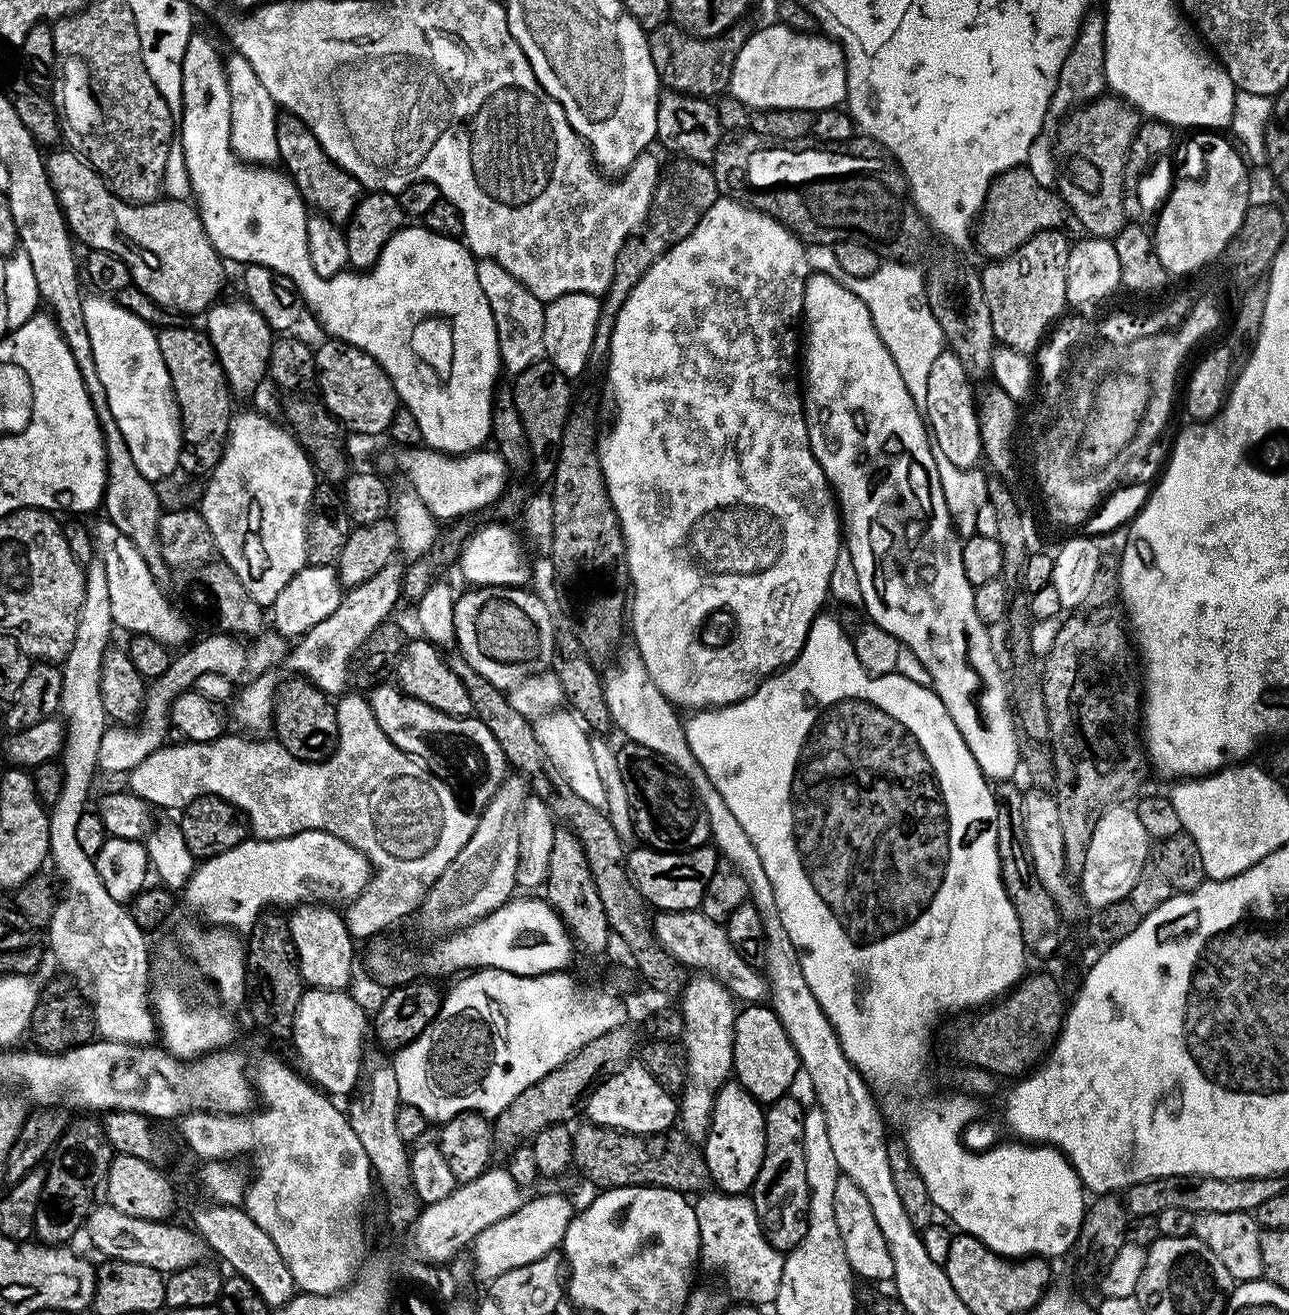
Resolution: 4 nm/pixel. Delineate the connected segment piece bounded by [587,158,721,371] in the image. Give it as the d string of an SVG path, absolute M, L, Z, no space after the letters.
M683 158L677 161L677 164L666 168L666 174L661 175L656 185L656 193L652 195L652 208L648 211L644 227L635 238L624 245L614 262L614 278L602 297L598 326L594 330L593 345L588 355L589 371L603 369L608 358L616 319L626 298L636 289L636 283L654 266L660 256L695 230L699 220L721 197L714 174L707 163Z

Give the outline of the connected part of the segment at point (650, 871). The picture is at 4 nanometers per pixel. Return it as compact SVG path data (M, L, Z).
M636 846L627 853L626 867L638 894L642 894L645 904L653 909L660 912L697 911L702 894L706 894L706 886L718 867L718 853L712 846L692 848L689 852L657 852L655 848Z

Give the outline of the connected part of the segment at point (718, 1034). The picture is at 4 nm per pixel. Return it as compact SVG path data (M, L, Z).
M696 974L683 985L678 1009L684 1020L682 1051L686 1079L678 1096L678 1120L684 1129L683 1135L692 1142L702 1142L708 1136L708 1127L712 1117L712 1107L716 1095L723 1084L729 1083L733 1075L732 1059L734 1050L734 1022L738 1004L712 975Z

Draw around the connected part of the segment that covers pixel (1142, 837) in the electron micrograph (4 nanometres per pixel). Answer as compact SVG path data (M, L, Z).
M1131 807L1110 809L1094 826L1090 850L1086 850L1086 870L1078 878L1078 887L1089 909L1099 910L1119 900L1127 900L1134 890L1134 882L1143 874L1150 860L1150 838L1138 822L1138 814Z

